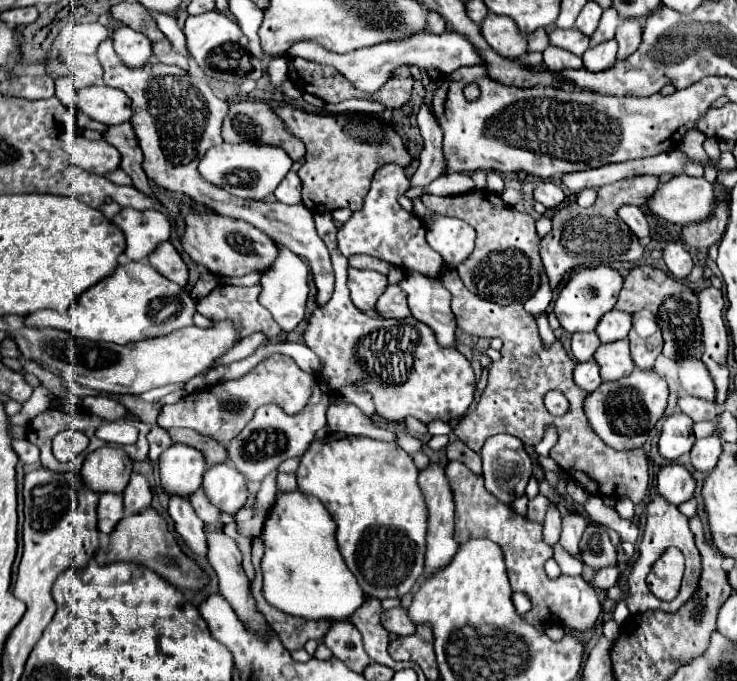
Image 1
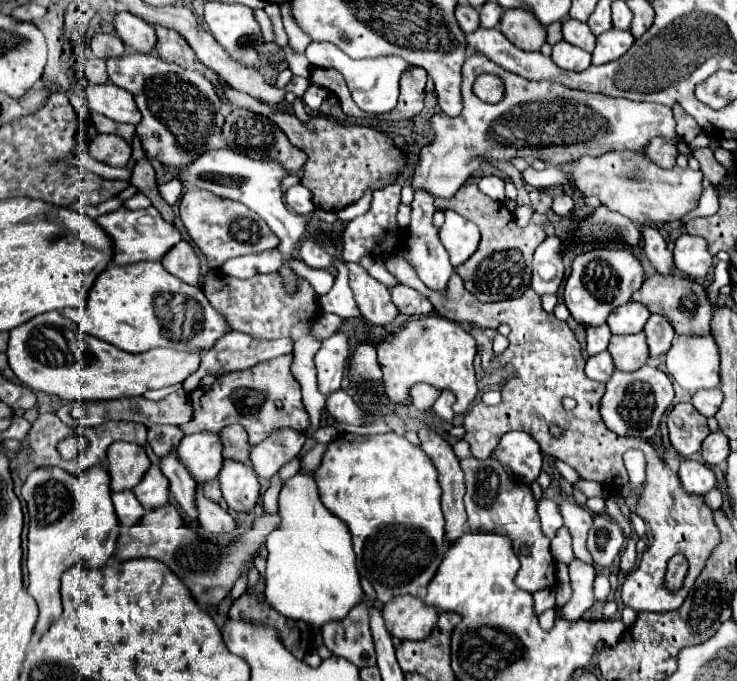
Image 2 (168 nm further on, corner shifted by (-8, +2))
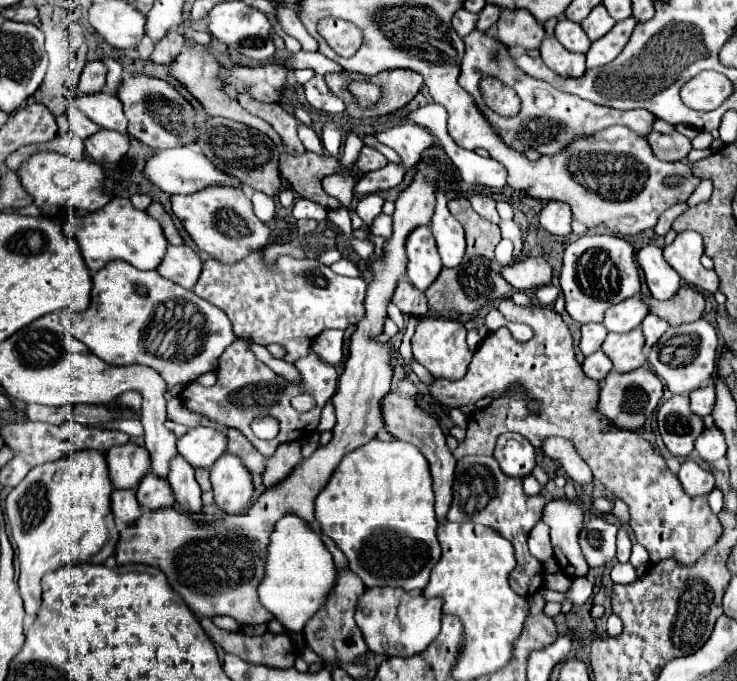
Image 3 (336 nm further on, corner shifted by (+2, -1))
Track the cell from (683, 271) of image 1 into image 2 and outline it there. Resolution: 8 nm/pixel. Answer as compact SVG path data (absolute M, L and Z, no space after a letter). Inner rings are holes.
M681 234L675 240L673 256L675 256L675 266L693 280L705 278L713 266L713 256L709 254L707 242L701 236Z

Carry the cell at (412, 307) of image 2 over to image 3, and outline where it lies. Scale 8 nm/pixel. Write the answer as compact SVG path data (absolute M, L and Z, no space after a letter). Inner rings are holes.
M399 281L397 289L393 293L393 303L401 309L403 315L419 315L423 317L427 313L427 299L425 293L409 285L407 281Z

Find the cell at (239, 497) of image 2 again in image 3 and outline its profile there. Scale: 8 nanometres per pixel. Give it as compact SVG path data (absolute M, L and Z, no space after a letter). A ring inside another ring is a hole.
M223 453L211 467L213 495L219 509L225 513L241 513L253 495L251 473L241 459L231 453Z

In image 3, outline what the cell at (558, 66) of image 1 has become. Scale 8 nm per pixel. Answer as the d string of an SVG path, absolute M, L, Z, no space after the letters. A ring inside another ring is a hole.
M545 37L539 51L545 65L561 77L579 77L585 73L585 55L567 51L555 37Z

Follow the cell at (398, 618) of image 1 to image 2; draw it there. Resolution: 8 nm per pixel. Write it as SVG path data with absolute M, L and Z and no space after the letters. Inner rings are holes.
M395 596L381 608L383 620L391 636L399 640L427 640L437 622L437 608L423 604L421 598Z

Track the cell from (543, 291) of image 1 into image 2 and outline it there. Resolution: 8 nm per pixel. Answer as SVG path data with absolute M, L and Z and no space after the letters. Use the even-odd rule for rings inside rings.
M549 234L545 242L539 244L539 248L535 250L531 288L537 294L557 294L563 282L563 260L559 244L559 238L555 234Z

